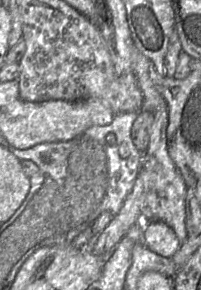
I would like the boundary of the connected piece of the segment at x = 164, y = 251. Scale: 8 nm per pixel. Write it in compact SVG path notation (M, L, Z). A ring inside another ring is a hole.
M153 221L144 226L143 244L162 257L172 258L180 248L181 242L167 224Z

